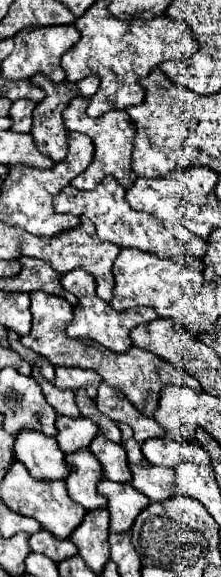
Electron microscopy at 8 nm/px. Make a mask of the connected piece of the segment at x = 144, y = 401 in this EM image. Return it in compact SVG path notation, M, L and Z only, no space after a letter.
M31 293L31 313L33 313L33 327L31 327L31 333L21 337L21 343L29 349L33 349L35 353L47 357L55 367L59 365L65 365L65 367L79 367L79 369L93 369L97 371L103 381L115 389L119 389L143 415L151 417L153 411L157 409L157 399L159 399L159 391L161 387L165 385L187 385L195 391L201 391L199 383L185 371L179 371L177 367L165 363L165 361L159 361L153 353L145 351L145 349L139 349L139 347L131 347L129 351L125 353L113 353L113 351L107 351L105 347L85 339L71 339L67 337L65 333L65 327L67 323L73 319L73 307L59 299L59 297L53 297L53 295L47 295L47 293Z

